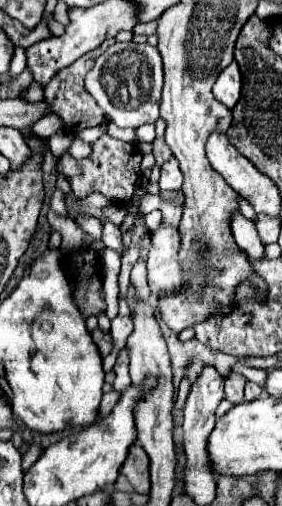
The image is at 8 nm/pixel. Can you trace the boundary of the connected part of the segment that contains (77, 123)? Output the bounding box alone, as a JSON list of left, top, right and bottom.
[44,39,114,131]

